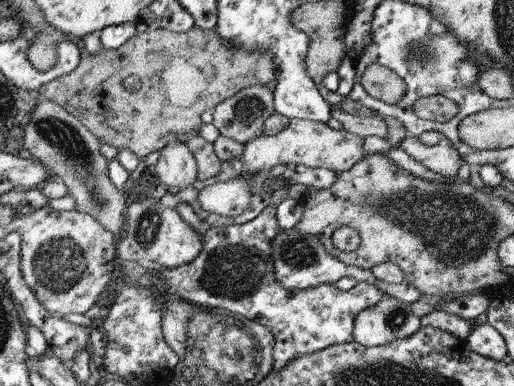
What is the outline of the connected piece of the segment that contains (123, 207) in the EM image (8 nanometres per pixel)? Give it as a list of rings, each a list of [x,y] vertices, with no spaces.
[[[42,98],[37,102],[31,120],[19,134],[23,149],[39,159],[68,189],[67,195],[75,200],[75,208],[82,213],[94,216],[103,228],[122,236],[125,226],[128,196],[117,189],[109,179],[106,158],[100,152],[100,141],[87,130],[75,116],[53,101]]]

